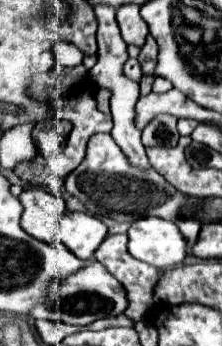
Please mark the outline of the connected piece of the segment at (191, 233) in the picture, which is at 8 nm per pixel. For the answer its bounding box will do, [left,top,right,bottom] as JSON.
[177,220,201,250]

